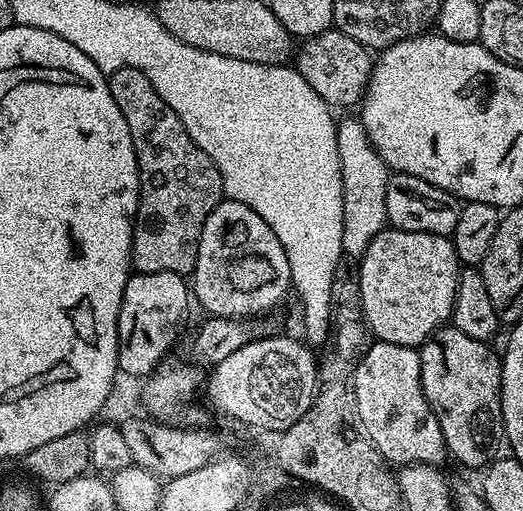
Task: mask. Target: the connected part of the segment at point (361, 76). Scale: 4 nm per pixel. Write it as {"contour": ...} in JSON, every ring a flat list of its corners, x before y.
{"contour":[[333,27,305,38,296,49,296,68,298,73,331,107,337,105,357,106,366,95,370,83,370,73,374,69,375,58,365,45,356,43,352,35,344,35]]}

